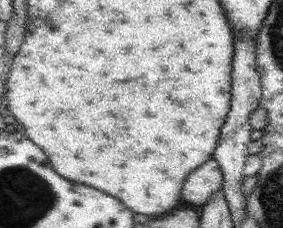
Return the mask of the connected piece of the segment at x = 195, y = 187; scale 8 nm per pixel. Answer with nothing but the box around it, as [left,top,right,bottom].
[186,158,226,205]

